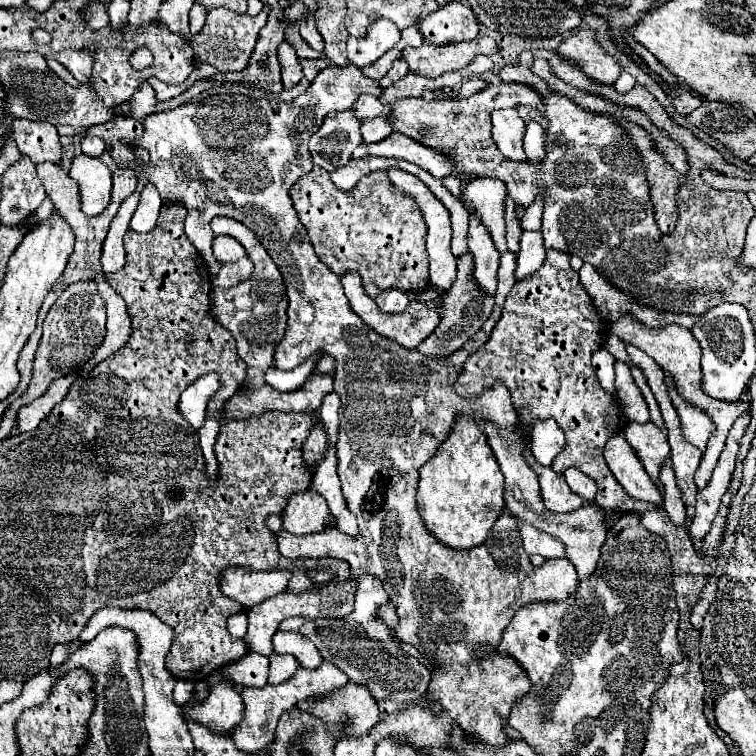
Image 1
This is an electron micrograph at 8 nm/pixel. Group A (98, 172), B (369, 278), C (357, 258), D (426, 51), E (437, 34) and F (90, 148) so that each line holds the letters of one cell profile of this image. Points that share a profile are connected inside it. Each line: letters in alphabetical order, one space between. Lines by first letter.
A
B C
D
E
F

